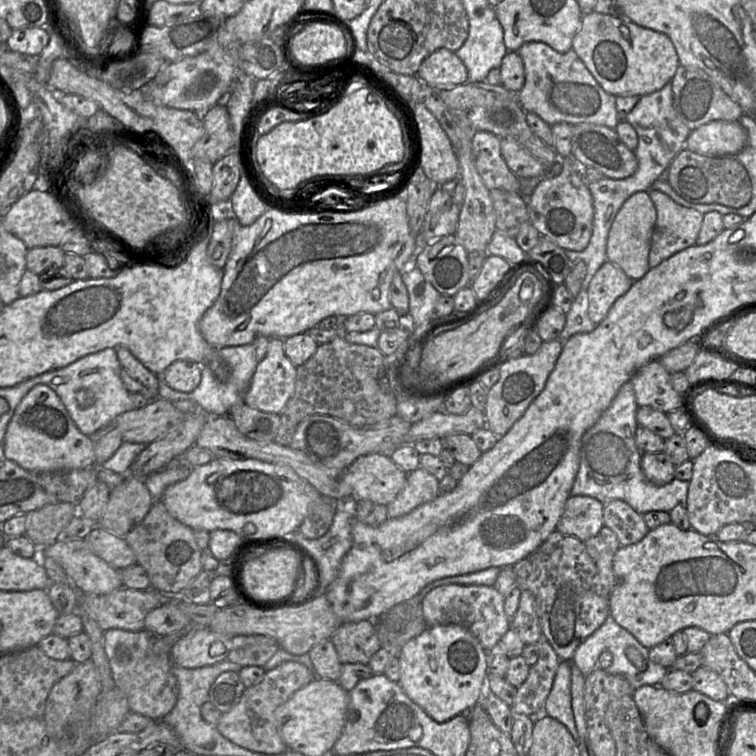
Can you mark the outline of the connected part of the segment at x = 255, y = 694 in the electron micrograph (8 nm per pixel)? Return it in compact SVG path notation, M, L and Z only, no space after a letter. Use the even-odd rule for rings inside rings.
M294 661L281 663L265 672L258 684L245 689L238 703L230 711L222 713L216 725L218 731L232 743L253 752L268 755L285 753L288 747L277 732L274 712L296 691L314 679L314 671L309 670L303 664Z

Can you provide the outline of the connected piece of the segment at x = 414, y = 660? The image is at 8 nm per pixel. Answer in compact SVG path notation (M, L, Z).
M455 624L428 626L399 651L400 679L397 683L429 717L444 723L466 714L480 702L487 684L486 655L466 628Z

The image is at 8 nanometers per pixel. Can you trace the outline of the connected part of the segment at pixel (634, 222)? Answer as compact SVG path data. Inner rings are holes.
M647 191L629 197L617 213L607 240L607 259L620 267L633 281L640 280L651 269L649 254L651 238L656 225L657 211Z

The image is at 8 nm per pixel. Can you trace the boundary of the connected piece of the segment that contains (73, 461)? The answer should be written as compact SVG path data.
M42 384L33 387L16 407L3 445L7 459L31 472L84 469L96 465L90 437L77 428L59 396Z

